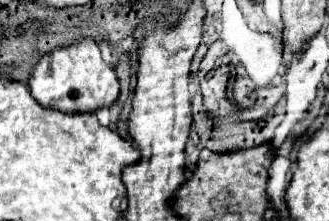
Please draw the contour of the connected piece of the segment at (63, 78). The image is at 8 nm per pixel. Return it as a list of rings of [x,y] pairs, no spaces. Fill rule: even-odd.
[[[92,38],[54,48],[42,56],[30,72],[28,86],[44,108],[60,112],[94,112],[102,106],[112,106],[120,92],[114,68],[102,60],[100,48]]]

